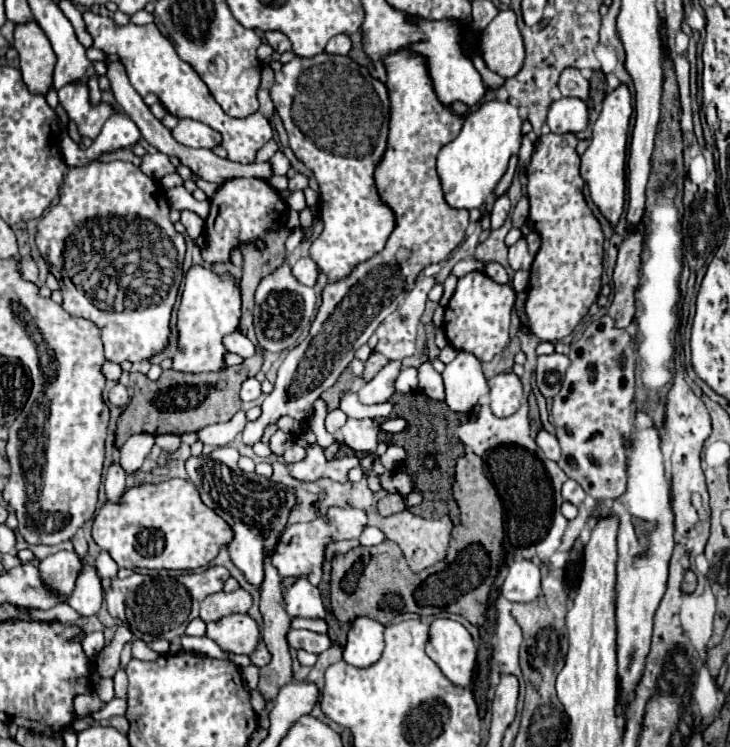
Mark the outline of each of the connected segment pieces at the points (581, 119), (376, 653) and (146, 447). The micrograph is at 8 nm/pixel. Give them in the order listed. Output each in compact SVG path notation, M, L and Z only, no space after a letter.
M562 97L548 109L548 127L552 133L578 133L588 125L588 109L576 97Z
M370 617L354 619L348 631L348 641L344 645L344 661L354 667L368 667L378 661L382 649L384 625Z
M136 433L134 437L130 437L122 449L120 449L120 465L126 473L134 473L142 467L146 455L150 453L154 445L154 437L150 437L150 433Z

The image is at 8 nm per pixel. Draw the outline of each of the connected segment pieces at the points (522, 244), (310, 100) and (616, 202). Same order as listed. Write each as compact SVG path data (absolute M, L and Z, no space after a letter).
M520 239L516 245L512 245L512 247L510 247L508 261L510 261L510 267L512 267L514 271L530 269L530 265L532 265L532 257L530 257L530 253L528 253L526 239Z
M320 53L312 59L294 57L276 73L276 83L270 89L276 111L282 117L292 151L314 171L320 185L320 217L324 231L312 243L310 255L320 265L330 281L344 279L358 263L382 251L388 235L394 229L394 213L380 203L374 187L374 167L384 155L388 137L388 91L384 83L370 77L368 69L354 63L350 57Z
M620 85L616 91L610 91L602 103L602 113L594 123L594 135L590 141L590 147L584 151L580 175L586 181L590 189L590 197L600 209L600 213L606 217L610 225L616 225L620 221L626 203L626 163L628 125L632 115L632 97L626 85Z

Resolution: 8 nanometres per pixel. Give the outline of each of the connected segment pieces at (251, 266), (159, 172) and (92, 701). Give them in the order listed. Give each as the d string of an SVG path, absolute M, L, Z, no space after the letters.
M282 227L274 233L268 233L266 235L266 249L264 251L258 251L256 247L252 245L242 245L240 251L244 255L244 275L242 275L242 281L240 281L240 295L242 295L242 321L240 321L240 331L250 337L256 343L256 337L254 337L254 325L253 325L253 309L255 306L254 296L256 293L256 287L258 283L262 281L262 277L270 275L274 269L278 269L278 265L284 263L286 259L286 239L290 235L290 229Z
M160 151L154 153L154 155L146 153L146 155L142 157L140 169L142 169L142 173L146 173L146 175L154 177L155 179L160 179L164 175L176 171L176 167L170 163L168 155L164 155L164 153L160 153Z
M92 693L92 695L78 695L74 699L74 711L76 711L78 717L84 717L90 711L100 711L100 709L102 709L102 703L100 703L96 693Z

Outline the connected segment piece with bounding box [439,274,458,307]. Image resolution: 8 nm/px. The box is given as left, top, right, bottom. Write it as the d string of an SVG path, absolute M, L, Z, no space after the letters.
M450 274L448 276L448 278L446 279L446 281L444 282L444 292L439 301L439 304L442 307L446 307L446 305L448 305L448 301L450 301L450 299L455 291L457 281L458 281L458 278L456 276Z

